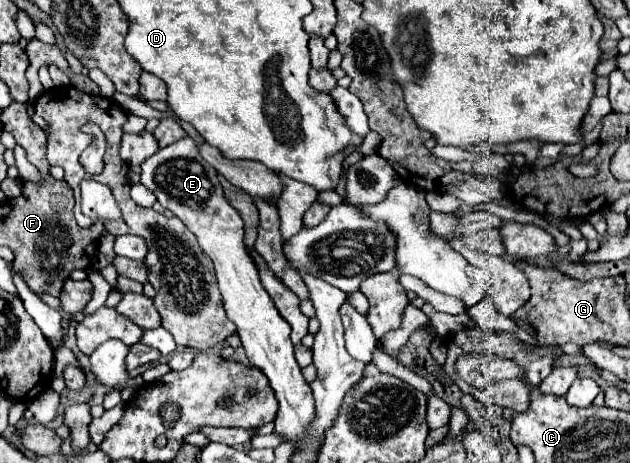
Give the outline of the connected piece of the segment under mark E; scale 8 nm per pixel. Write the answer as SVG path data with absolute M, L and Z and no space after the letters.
M184 137L164 149L158 149L158 153L152 155L148 163L144 163L142 185L146 185L158 197L158 203L164 209L172 211L172 215L186 223L186 227L196 235L202 251L212 259L226 315L236 325L236 333L242 341L248 361L264 371L270 387L276 393L280 407L274 419L274 431L282 433L298 447L306 425L314 417L312 389L304 381L302 369L294 359L294 345L290 341L288 321L276 311L272 297L264 293L258 269L248 255L248 249L244 245L244 221L224 199L222 185L214 167L200 157L194 139Z

